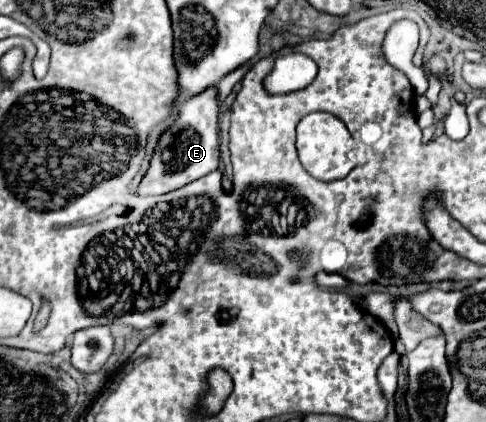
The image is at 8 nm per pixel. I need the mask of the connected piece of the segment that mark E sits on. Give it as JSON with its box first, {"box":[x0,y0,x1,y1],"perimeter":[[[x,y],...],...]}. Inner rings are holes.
{"box":[137,84,219,196],"perimeter":[[[217,84],[209,86],[201,94],[195,94],[195,98],[189,98],[181,104],[181,114],[175,120],[175,124],[161,136],[149,172],[141,180],[137,194],[139,196],[155,196],[165,194],[177,188],[183,188],[185,184],[199,180],[207,176],[209,172],[217,170],[219,166],[219,144],[217,144]]]}

